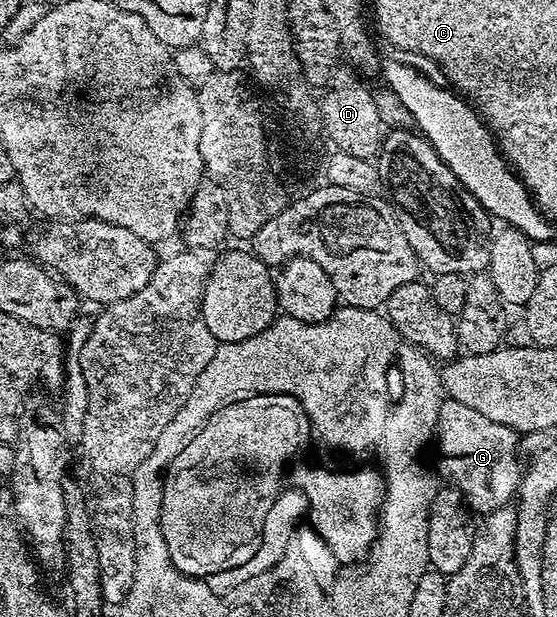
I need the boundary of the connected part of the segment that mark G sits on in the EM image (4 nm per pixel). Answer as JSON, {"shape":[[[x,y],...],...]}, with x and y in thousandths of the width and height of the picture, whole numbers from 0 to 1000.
{"shape":[[[803,643],[790,661],[783,699],[785,767],[795,783],[817,788],[853,835],[882,833],[925,806],[937,778],[941,755],[930,750],[930,712],[921,694],[887,686],[855,663]]]}

